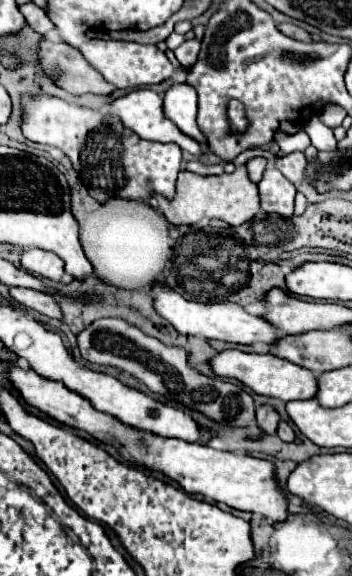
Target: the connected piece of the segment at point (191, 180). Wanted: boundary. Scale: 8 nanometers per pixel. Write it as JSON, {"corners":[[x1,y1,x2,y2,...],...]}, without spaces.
{"corners":[[237,166,235,172,219,176,201,176,189,170,181,170,177,178,175,198,171,202,167,202,165,198,155,198,155,200,159,212,163,212,163,216,175,226,191,226,201,220,213,220,213,218,221,218,229,226,239,226,251,220,251,216,259,212,257,184,253,184,247,178,245,166]]}

